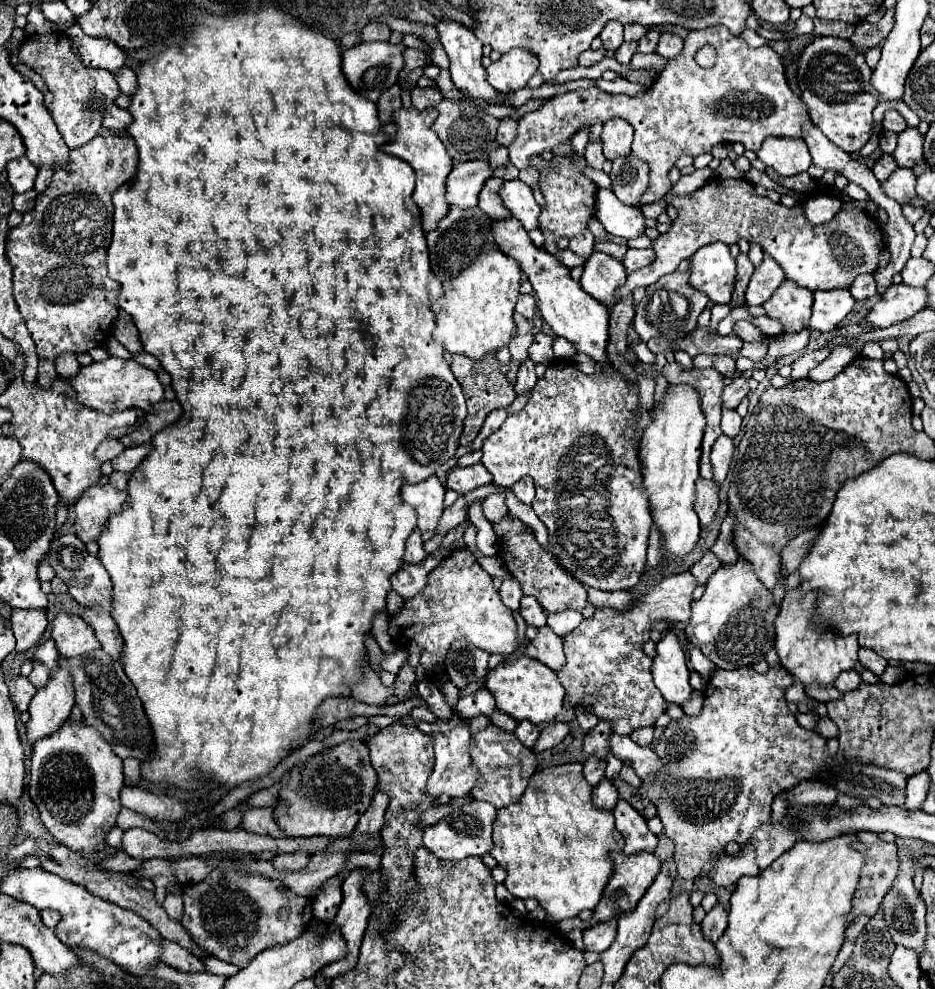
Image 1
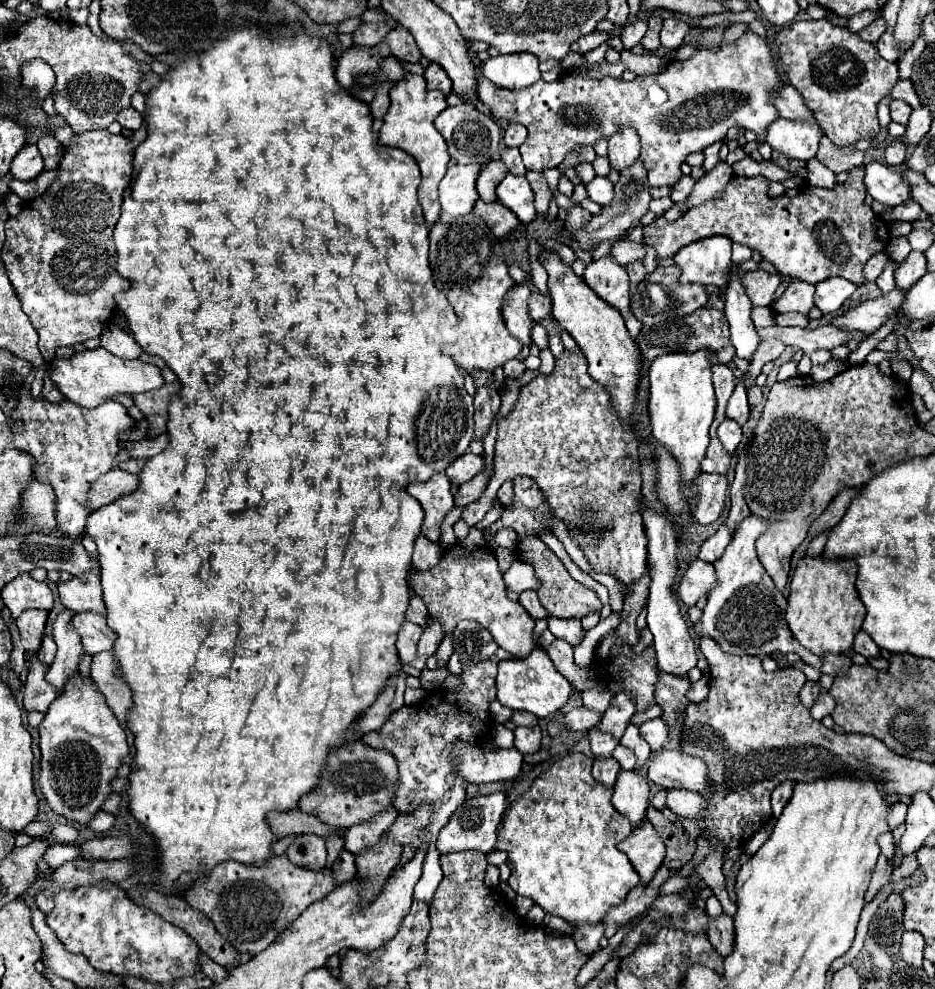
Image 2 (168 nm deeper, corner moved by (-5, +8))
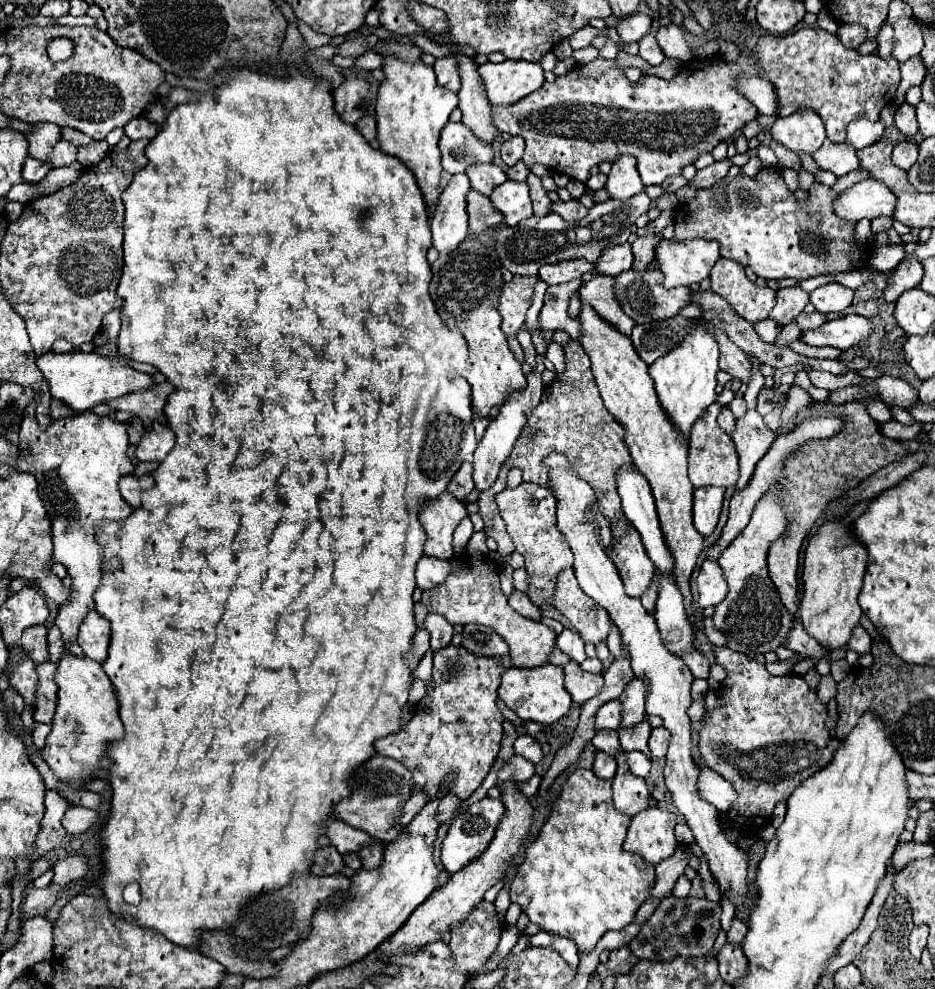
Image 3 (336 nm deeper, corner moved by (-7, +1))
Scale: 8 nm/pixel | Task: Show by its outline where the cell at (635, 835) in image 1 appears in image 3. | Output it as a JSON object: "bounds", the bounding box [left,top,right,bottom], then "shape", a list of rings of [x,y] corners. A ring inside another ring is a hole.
{"bounds":[612,751,650,815],"shape":[[[620,751],[616,755],[618,769],[612,779],[612,791],[614,791],[614,807],[626,815],[636,815],[638,811],[646,809],[650,805],[650,793],[646,787],[646,781],[642,777],[636,777],[626,767],[626,753]]]}

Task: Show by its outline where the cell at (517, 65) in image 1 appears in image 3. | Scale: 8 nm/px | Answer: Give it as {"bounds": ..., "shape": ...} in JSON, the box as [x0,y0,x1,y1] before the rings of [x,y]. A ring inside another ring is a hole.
{"bounds":[478,61,544,105],"shape":[[[488,61],[478,67],[478,73],[486,85],[492,105],[512,105],[540,89],[544,83],[544,71],[540,63],[530,61]]]}

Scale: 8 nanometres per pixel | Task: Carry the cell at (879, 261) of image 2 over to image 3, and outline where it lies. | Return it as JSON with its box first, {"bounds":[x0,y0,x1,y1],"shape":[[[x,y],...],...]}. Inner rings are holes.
{"bounds":[870,245,906,271],"shape":[[[886,245],[886,247],[874,249],[874,253],[870,257],[870,263],[878,271],[892,271],[904,257],[906,257],[904,245]]]}

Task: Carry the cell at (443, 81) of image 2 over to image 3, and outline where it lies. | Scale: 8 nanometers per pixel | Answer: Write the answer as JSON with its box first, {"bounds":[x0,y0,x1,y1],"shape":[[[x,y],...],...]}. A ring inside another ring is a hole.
{"bounds":[434,55,460,91],"shape":[[[448,55],[448,57],[436,59],[434,71],[436,71],[436,79],[438,79],[438,83],[442,87],[446,87],[450,91],[458,91],[460,89],[460,75],[458,75],[456,55]]]}

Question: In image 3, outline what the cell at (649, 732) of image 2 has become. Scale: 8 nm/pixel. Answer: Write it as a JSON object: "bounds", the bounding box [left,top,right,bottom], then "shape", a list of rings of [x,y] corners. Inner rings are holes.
{"bounds":[650,727,670,759],"shape":[[[656,727],[650,735],[650,751],[654,759],[662,759],[668,751],[668,743],[670,743],[670,731],[666,731],[664,727]]]}

